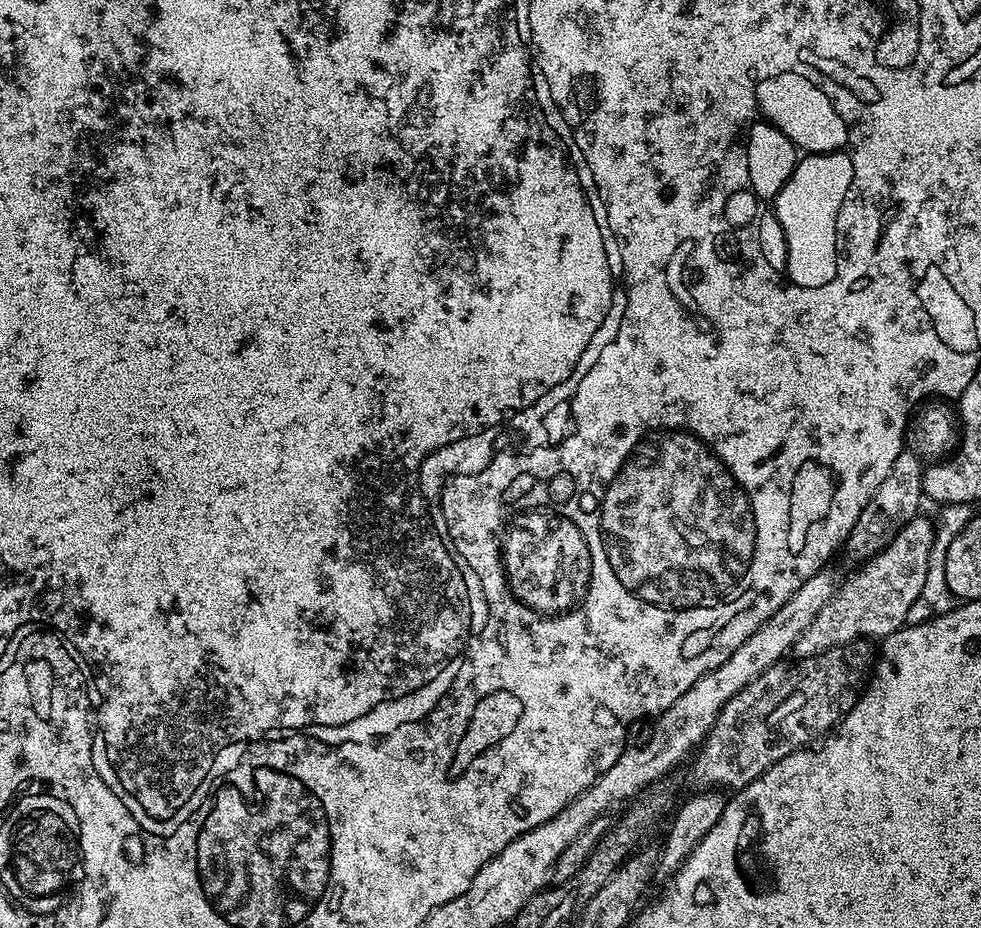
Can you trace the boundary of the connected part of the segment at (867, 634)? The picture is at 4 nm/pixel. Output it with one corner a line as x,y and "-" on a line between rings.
917,514
896,528
894,535
884,547
871,558
863,561
861,568
849,578
845,584
841,583
832,593
830,602
818,610
818,614
810,622
806,631
801,632
794,645
797,657
817,656
831,648
841,648
843,644
849,644
855,640
868,640
877,636
883,638
894,634
899,628
905,627
905,620
910,606
917,601
925,585
927,566
930,557
930,548
935,544
936,525
924,514

